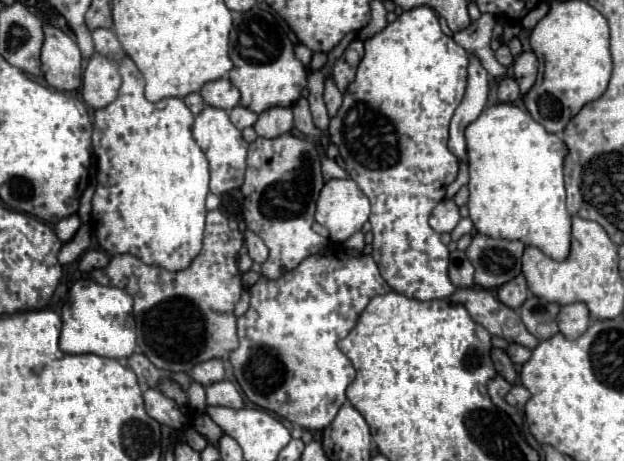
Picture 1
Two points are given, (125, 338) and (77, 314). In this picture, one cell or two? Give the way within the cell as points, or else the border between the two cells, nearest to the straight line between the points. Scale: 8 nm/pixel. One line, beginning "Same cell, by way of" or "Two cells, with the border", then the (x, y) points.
Same cell, by way of (101, 327)

